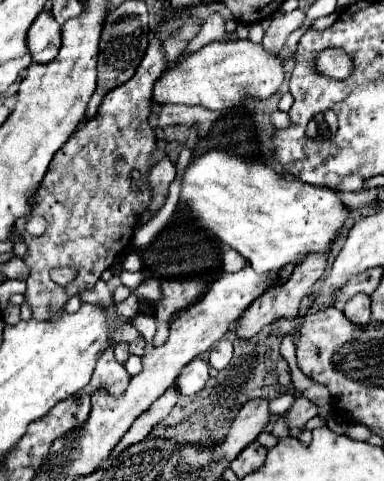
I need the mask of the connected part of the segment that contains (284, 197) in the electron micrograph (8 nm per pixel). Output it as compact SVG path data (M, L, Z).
M224 149L192 155L182 173L178 211L188 211L192 221L196 221L206 233L218 237L224 245L236 249L252 263L254 271L262 275L280 271L288 263L300 263L314 251L328 251L346 221L346 207L332 189L304 183L292 175L278 175L254 157L236 157Z

